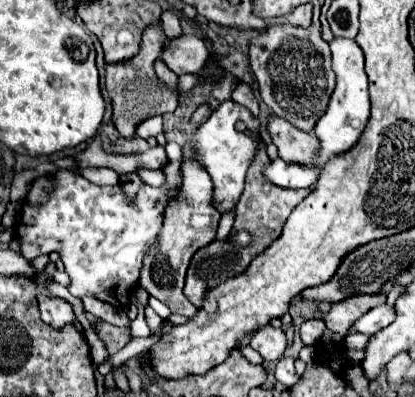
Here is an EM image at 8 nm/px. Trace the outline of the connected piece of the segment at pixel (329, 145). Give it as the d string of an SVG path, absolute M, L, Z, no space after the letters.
M333 38L331 42L333 52L333 72L337 74L337 86L329 100L327 112L321 116L321 120L315 126L315 136L321 140L321 156L325 160L331 154L341 154L357 144L361 130L367 124L369 118L369 100L367 100L367 74L363 68L363 52L355 40L345 38Z

